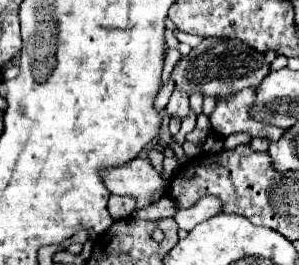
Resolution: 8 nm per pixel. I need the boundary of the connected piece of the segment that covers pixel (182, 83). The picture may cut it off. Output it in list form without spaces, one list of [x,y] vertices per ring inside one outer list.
[[[205,38],[197,48],[193,48],[187,56],[181,58],[181,62],[171,72],[171,80],[175,82],[177,88],[181,88],[189,96],[193,92],[199,92],[203,96],[213,96],[221,100],[237,94],[243,88],[259,86],[267,74],[269,64],[265,62],[265,56],[259,54],[257,50],[251,50],[239,40]]]

